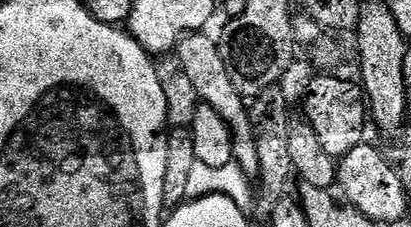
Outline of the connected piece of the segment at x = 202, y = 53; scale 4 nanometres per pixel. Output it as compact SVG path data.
M195 32L187 34L176 47L178 63L184 68L184 73L192 80L196 87L199 103L203 106L211 106L217 112L224 124L231 132L231 140L234 142L233 162L245 172L251 180L259 177L260 157L258 143L250 119L247 99L236 90L232 79L228 76L227 65L221 55L219 43L209 38L209 33Z

